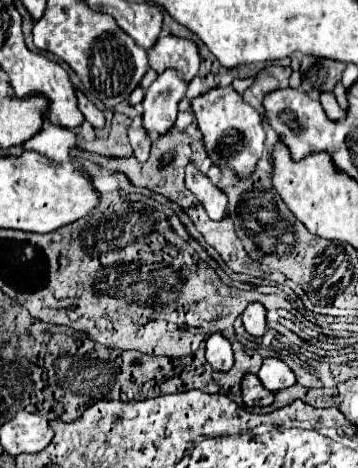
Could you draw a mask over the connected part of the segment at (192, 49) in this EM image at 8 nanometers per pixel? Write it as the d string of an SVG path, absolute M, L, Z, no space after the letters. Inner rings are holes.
M161 35L157 43L147 51L149 65L157 73L165 69L175 69L185 81L191 81L199 71L199 49L191 39Z

